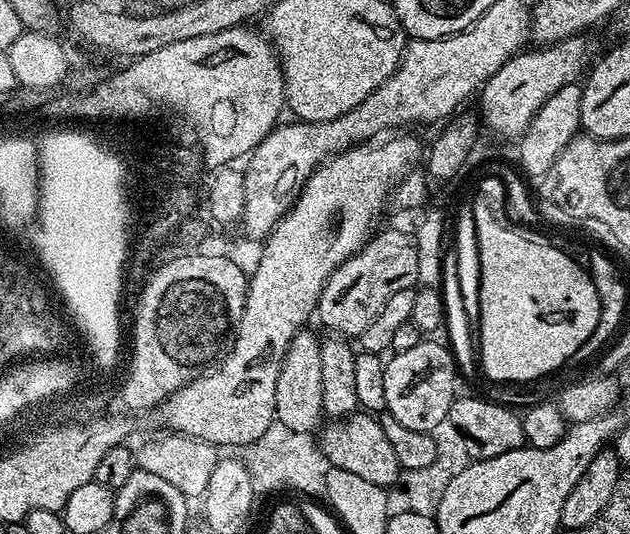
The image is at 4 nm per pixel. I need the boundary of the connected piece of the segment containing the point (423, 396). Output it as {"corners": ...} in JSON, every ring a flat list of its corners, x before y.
{"corners":[[421,339,410,351,392,353,384,367,386,403,384,409,410,431,435,434,440,424,448,421,450,407,456,402,458,366,451,348,434,339]]}

